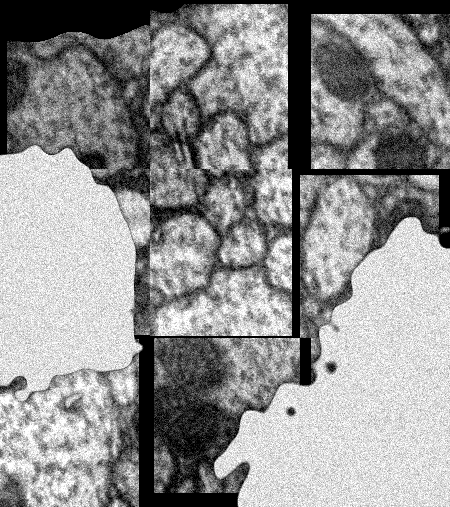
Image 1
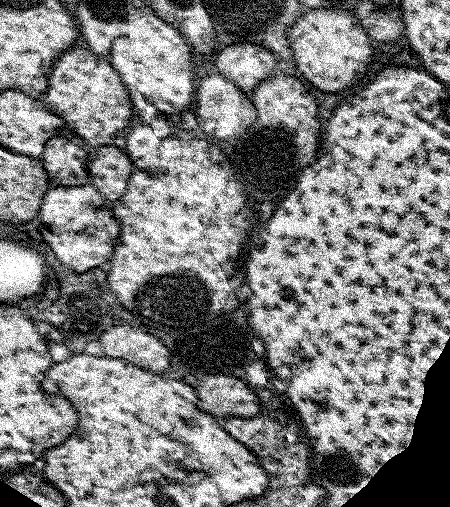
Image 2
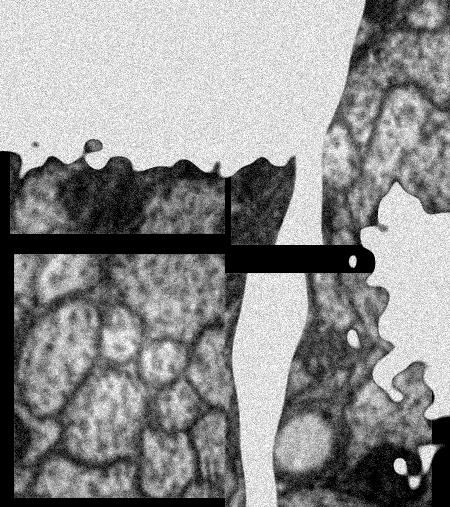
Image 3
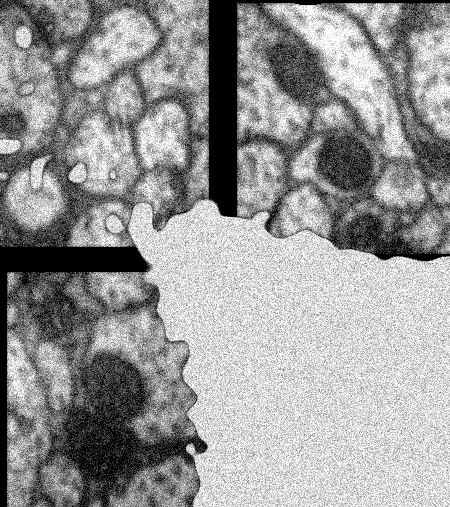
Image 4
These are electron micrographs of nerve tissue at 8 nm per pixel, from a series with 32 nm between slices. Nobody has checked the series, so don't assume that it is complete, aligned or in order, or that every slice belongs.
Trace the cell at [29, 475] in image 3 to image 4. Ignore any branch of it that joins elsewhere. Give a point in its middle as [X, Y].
[335, 116]

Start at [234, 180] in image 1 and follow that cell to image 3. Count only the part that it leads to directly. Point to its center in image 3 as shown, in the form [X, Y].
[177, 404]

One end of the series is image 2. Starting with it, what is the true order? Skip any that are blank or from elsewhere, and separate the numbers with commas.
2, 3, 4, 1

